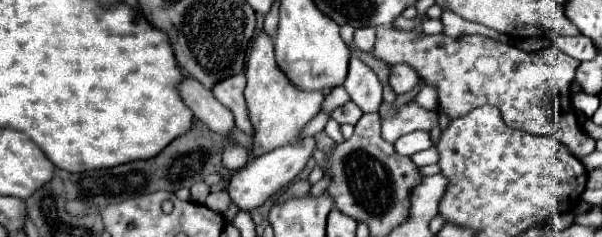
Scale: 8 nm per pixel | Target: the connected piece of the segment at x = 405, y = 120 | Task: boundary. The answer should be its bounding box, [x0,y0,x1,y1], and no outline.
[381,102,437,142]

